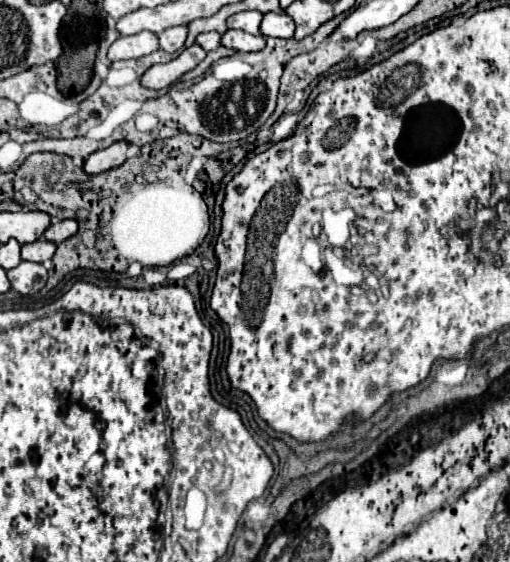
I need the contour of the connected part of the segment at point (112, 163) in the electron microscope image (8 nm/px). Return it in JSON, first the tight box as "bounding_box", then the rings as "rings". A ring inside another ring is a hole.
{"bounding_box":[85,141,127,173],"rings":[[[117,141],[107,149],[95,151],[87,161],[85,161],[85,171],[87,173],[103,173],[109,169],[115,169],[125,163],[127,159],[127,141]]]}

